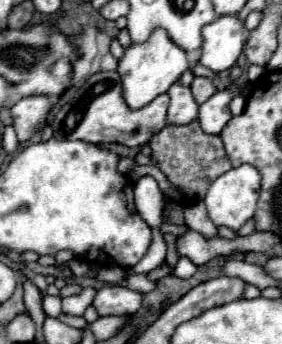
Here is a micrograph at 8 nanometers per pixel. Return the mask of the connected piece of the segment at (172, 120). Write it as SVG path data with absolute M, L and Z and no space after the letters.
M176 82L170 90L170 108L168 108L168 124L190 124L198 118L198 104L188 86Z

